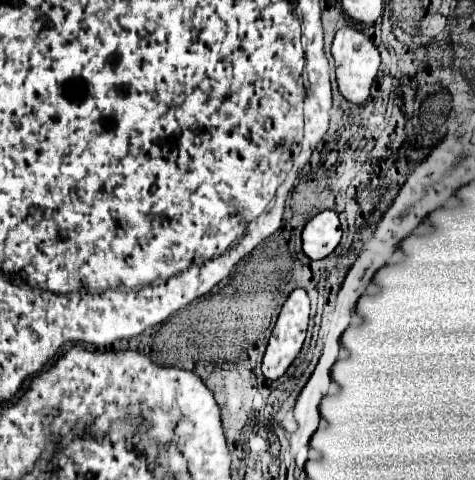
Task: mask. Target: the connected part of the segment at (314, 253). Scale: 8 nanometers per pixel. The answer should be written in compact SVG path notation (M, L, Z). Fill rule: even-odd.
M324 210L316 214L302 232L302 246L304 254L310 260L326 258L340 242L342 230L338 222L338 214L334 210Z

